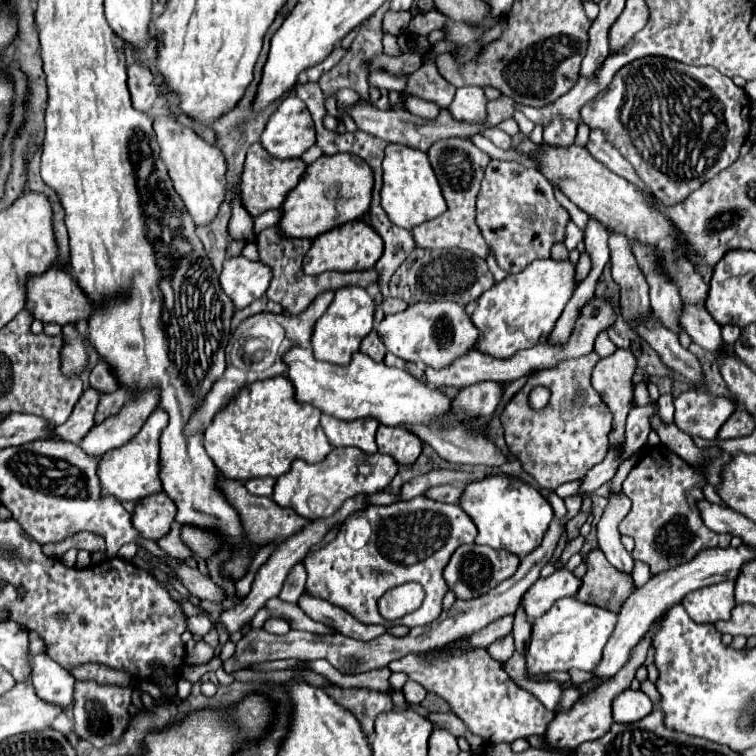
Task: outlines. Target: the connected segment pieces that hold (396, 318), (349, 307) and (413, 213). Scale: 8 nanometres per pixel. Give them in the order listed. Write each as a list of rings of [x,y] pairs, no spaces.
[[[454,300],[410,304],[404,312],[384,316],[378,326],[378,334],[386,348],[398,358],[408,362],[422,362],[424,366],[434,370],[446,368],[456,358],[466,356],[470,350],[476,348],[476,342],[480,338],[478,328],[474,328],[474,322],[466,312],[466,306]]]
[[[344,286],[336,290],[336,296],[330,308],[316,320],[312,334],[312,350],[318,360],[346,366],[352,360],[352,354],[358,350],[358,344],[366,334],[370,334],[374,322],[374,300],[362,286]]]
[[[388,144],[382,170],[384,170],[384,186],[380,192],[380,204],[396,226],[412,230],[414,226],[432,220],[446,210],[446,200],[440,192],[438,180],[430,168],[426,152],[402,144]]]

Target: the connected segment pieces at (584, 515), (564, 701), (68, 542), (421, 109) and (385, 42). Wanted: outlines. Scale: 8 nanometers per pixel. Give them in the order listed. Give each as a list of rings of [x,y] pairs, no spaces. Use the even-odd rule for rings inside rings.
[[[584,496],[584,498],[582,498],[582,508],[580,508],[580,512],[578,512],[578,514],[576,514],[572,520],[568,520],[568,524],[566,524],[568,540],[574,540],[574,538],[580,534],[580,526],[582,526],[582,524],[588,520],[590,510],[592,510],[590,496]]]
[[[572,685],[563,691],[561,701],[558,705],[558,711],[570,709],[580,697],[579,690],[576,685]]]
[[[80,532],[76,536],[68,537],[62,542],[55,545],[55,555],[62,556],[71,548],[78,548],[78,550],[88,550],[92,552],[102,552],[106,554],[106,540],[98,534],[90,534],[90,532]]]
[[[404,94],[404,98],[406,98],[406,108],[408,108],[412,114],[416,114],[416,116],[420,116],[420,118],[426,118],[426,120],[432,120],[432,118],[438,116],[440,106],[438,106],[436,102],[422,100],[422,98],[414,96],[414,94]]]
[[[384,34],[382,38],[383,53],[389,56],[399,56],[402,54],[398,44],[397,37],[391,34]]]

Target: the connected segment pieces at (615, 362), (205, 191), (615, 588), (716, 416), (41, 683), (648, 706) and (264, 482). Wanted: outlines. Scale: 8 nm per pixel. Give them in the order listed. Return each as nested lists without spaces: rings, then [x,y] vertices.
[[[618,348],[614,354],[600,358],[592,370],[592,386],[608,404],[614,414],[612,432],[608,436],[616,452],[622,452],[624,424],[630,412],[632,400],[632,374],[636,370],[636,358],[630,350]]]
[[[158,116],[154,120],[154,130],[158,144],[162,148],[160,156],[168,168],[174,190],[182,198],[186,210],[190,212],[196,226],[210,224],[220,210],[220,204],[226,200],[228,180],[226,180],[226,158],[218,146],[204,142],[192,128],[182,128],[172,116]]]
[[[592,550],[588,556],[588,572],[582,578],[582,588],[576,598],[610,612],[620,612],[622,604],[636,590],[630,574],[616,570],[600,550]]]
[[[688,390],[674,400],[676,416],[674,424],[688,436],[714,440],[720,426],[736,410],[736,404],[724,396],[712,396],[708,392]]]
[[[32,656],[32,684],[42,700],[66,708],[72,702],[74,682],[74,676],[50,656]]]
[[[624,690],[612,702],[614,722],[638,722],[652,712],[654,704],[642,690]]]
[[[256,478],[256,480],[248,480],[244,482],[244,486],[256,494],[256,496],[272,496],[272,488],[274,488],[274,478]]]

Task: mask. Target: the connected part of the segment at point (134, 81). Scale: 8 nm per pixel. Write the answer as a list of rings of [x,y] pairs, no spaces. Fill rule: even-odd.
[[[134,62],[128,66],[128,88],[132,94],[134,108],[148,112],[158,98],[156,78],[144,62]]]

